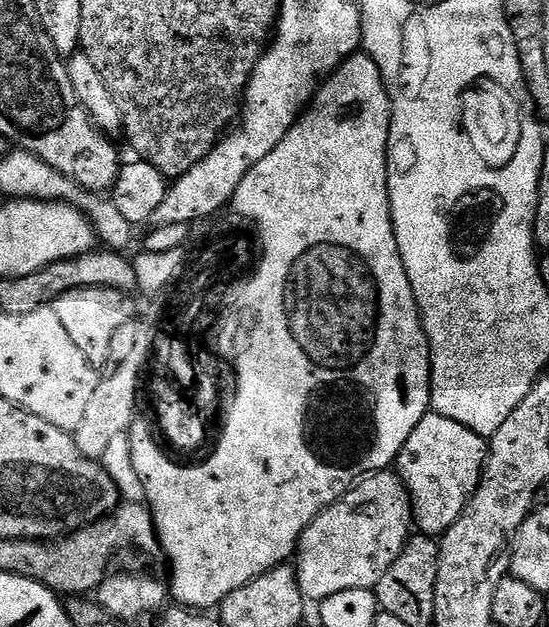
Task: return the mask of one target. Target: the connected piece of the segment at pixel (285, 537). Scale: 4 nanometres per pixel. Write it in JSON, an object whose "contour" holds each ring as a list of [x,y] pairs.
{"contour":[[[359,51],[353,57],[347,57],[341,67],[327,77],[322,83],[321,89],[314,94],[312,104],[298,118],[296,124],[290,128],[288,135],[284,135],[284,139],[279,145],[273,149],[268,155],[264,155],[264,159],[260,159],[260,163],[256,163],[256,167],[252,167],[252,171],[248,171],[248,175],[244,175],[244,179],[240,183],[240,187],[236,187],[236,195],[232,202],[232,209],[242,209],[238,215],[239,218],[245,219],[254,225],[262,221],[262,233],[266,237],[266,265],[262,265],[262,273],[258,272],[258,277],[254,276],[254,281],[250,281],[250,285],[246,285],[246,289],[242,289],[242,293],[238,293],[238,301],[233,301],[230,308],[230,325],[225,325],[224,348],[226,353],[230,353],[230,357],[234,357],[234,361],[238,361],[238,373],[242,373],[242,393],[238,393],[238,405],[230,405],[231,413],[226,413],[226,417],[230,417],[230,429],[220,427],[221,421],[226,421],[226,417],[219,415],[217,411],[204,411],[204,451],[206,453],[184,453],[184,459],[166,459],[166,453],[162,453],[162,445],[150,445],[150,437],[142,432],[140,427],[133,422],[128,430],[128,438],[130,437],[130,461],[134,464],[134,473],[142,480],[142,485],[146,488],[145,504],[150,506],[154,513],[154,528],[158,531],[158,537],[162,540],[162,552],[168,558],[170,556],[170,569],[174,572],[174,585],[172,581],[172,597],[174,597],[179,606],[185,607],[191,611],[210,611],[221,605],[223,599],[228,595],[232,595],[232,591],[240,591],[240,587],[244,587],[254,577],[259,577],[274,569],[277,565],[287,564],[295,556],[298,541],[302,537],[302,532],[316,520],[317,517],[324,512],[332,503],[336,503],[344,496],[346,490],[355,484],[359,479],[371,474],[381,473],[389,470],[391,466],[397,462],[400,451],[404,447],[404,443],[408,443],[408,435],[412,435],[412,431],[416,431],[416,423],[420,423],[420,419],[424,419],[424,415],[431,412],[430,407],[430,340],[426,337],[426,332],[422,326],[422,315],[418,312],[418,304],[416,303],[416,295],[412,295],[412,283],[408,283],[408,271],[404,271],[404,263],[400,259],[400,247],[396,243],[396,235],[394,234],[394,220],[392,219],[392,211],[390,210],[390,196],[388,195],[388,179],[386,178],[386,144],[388,143],[388,135],[390,134],[390,96],[386,90],[384,79],[380,75],[380,71],[376,67],[376,63],[371,57],[366,56],[365,52]]]}

